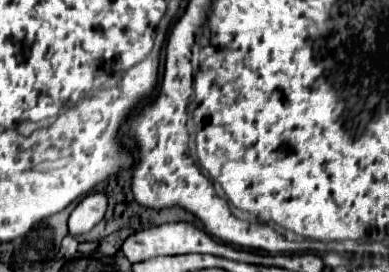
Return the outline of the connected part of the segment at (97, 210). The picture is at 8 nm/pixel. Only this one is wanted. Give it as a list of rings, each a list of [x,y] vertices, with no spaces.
[[[91,192],[85,196],[69,216],[69,234],[81,236],[97,226],[107,210],[107,196],[101,192]]]

